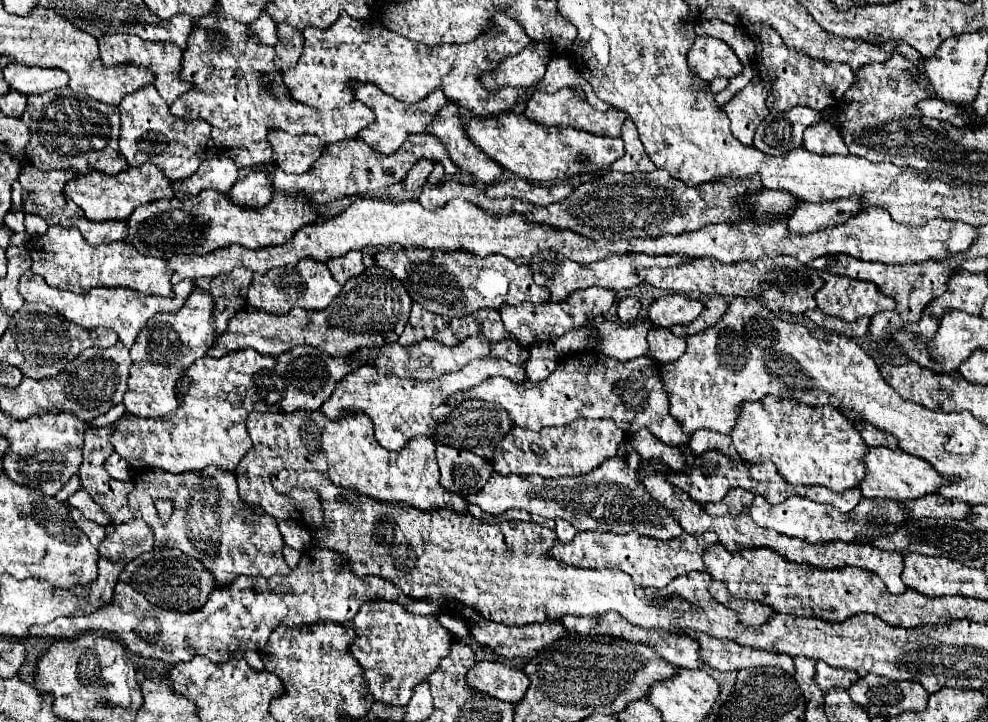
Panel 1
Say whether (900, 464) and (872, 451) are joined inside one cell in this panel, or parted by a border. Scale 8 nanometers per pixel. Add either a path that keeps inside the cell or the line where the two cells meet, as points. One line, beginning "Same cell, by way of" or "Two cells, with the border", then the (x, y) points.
Same cell, by way of (878, 467)

